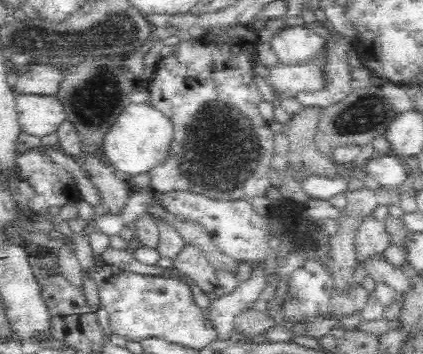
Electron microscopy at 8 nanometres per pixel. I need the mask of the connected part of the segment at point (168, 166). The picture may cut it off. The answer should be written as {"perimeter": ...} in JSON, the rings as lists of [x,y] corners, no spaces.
{"perimeter":[[[238,21],[233,25],[215,25],[215,27],[205,27],[205,34],[194,38],[194,43],[189,41],[180,41],[178,45],[174,46],[166,58],[161,59],[157,63],[155,77],[150,80],[150,105],[158,109],[167,119],[171,120],[173,124],[173,141],[171,144],[171,151],[169,157],[164,161],[161,167],[155,168],[151,172],[152,176],[152,189],[161,195],[169,195],[171,193],[193,193],[214,200],[251,200],[256,197],[266,196],[271,183],[269,180],[269,171],[272,169],[272,157],[274,155],[273,143],[274,135],[276,134],[269,126],[270,122],[266,120],[259,113],[259,104],[263,101],[263,95],[255,83],[255,67],[259,61],[259,51],[257,47],[261,41],[259,40],[258,31],[252,26],[251,23],[239,23]]]}

